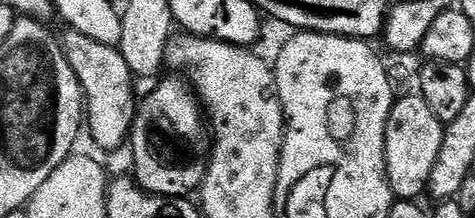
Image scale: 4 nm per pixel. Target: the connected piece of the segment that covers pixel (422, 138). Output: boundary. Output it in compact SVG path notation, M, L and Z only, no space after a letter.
M413 95L413 97L404 97L401 101L399 98L393 104L392 118L388 120L388 182L393 194L399 200L411 201L420 199L422 195L425 196L428 180L434 171L434 165L438 163L438 155L442 151L445 134L445 122L440 121L438 115L434 115L430 103L426 103L424 97Z

